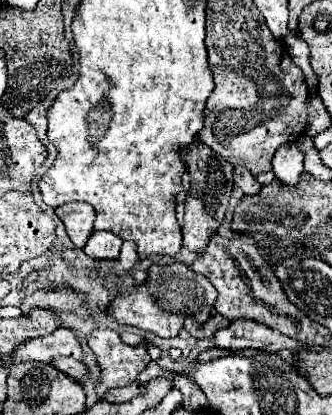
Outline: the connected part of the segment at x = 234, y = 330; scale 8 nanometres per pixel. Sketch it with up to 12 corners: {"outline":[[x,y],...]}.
{"outline":[[231,321],[213,339],[231,351],[295,351],[299,341],[259,321]]}

